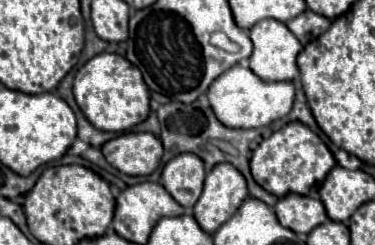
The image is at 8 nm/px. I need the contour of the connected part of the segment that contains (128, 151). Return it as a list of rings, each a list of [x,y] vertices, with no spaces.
[[[131,132],[109,140],[101,152],[119,172],[129,176],[149,176],[161,162],[163,144],[151,132]]]

